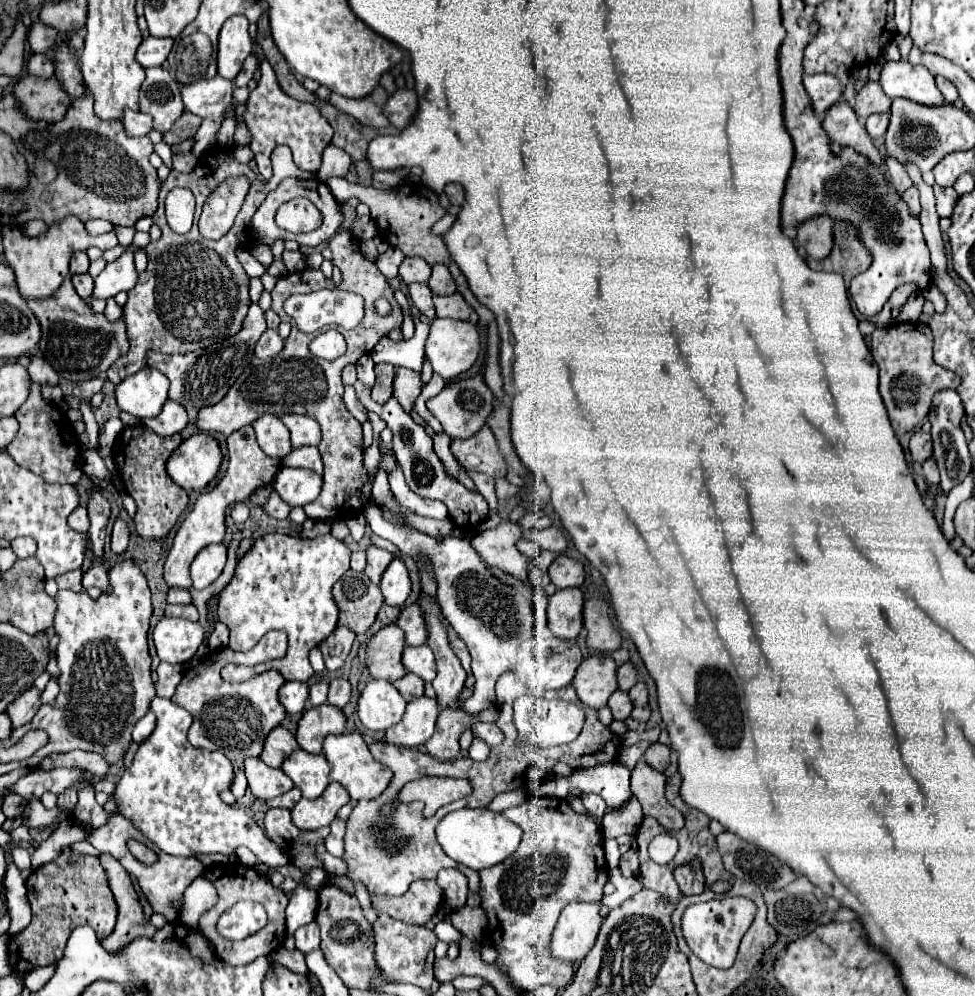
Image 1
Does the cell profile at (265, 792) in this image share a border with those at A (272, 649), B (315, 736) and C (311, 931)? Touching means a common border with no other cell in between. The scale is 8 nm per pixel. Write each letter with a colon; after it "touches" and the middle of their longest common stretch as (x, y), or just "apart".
A: touches (244, 771)
B: apart
C: apart

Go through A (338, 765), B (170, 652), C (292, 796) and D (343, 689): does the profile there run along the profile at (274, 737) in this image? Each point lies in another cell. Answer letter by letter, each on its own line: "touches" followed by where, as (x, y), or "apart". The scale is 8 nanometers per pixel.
A: apart
B: apart
C: apart
D: apart

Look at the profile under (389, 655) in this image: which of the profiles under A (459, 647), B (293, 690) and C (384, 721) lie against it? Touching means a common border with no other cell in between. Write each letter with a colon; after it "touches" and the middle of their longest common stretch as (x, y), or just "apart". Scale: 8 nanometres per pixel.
A: apart
B: apart
C: touches (383, 679)

